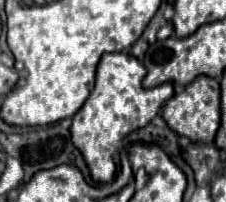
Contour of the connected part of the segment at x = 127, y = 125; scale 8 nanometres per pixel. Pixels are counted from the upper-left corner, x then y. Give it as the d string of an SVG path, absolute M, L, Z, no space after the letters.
M112 52L104 54L98 68L96 68L96 86L90 92L84 106L74 114L70 134L72 144L82 152L90 176L94 182L110 182L116 172L114 152L122 138L146 126L160 110L160 106L172 98L174 90L172 84L162 84L156 88L142 88L142 80L146 76L146 68L138 64L138 60L128 52Z

